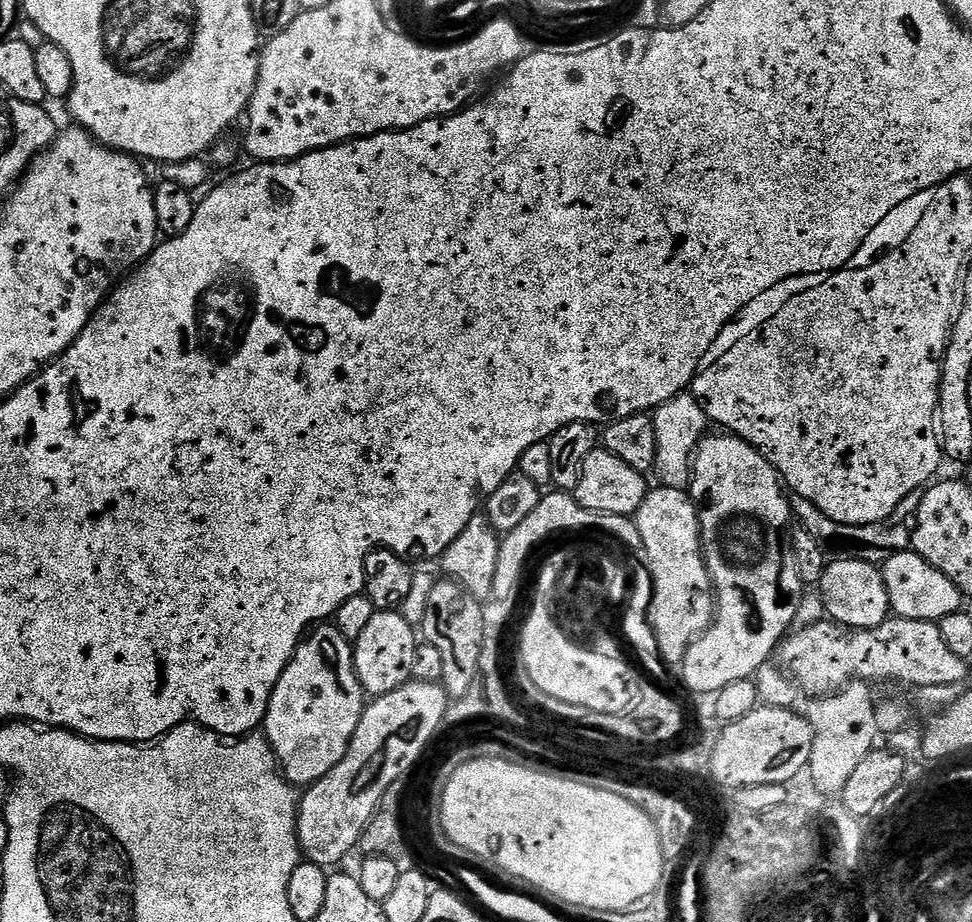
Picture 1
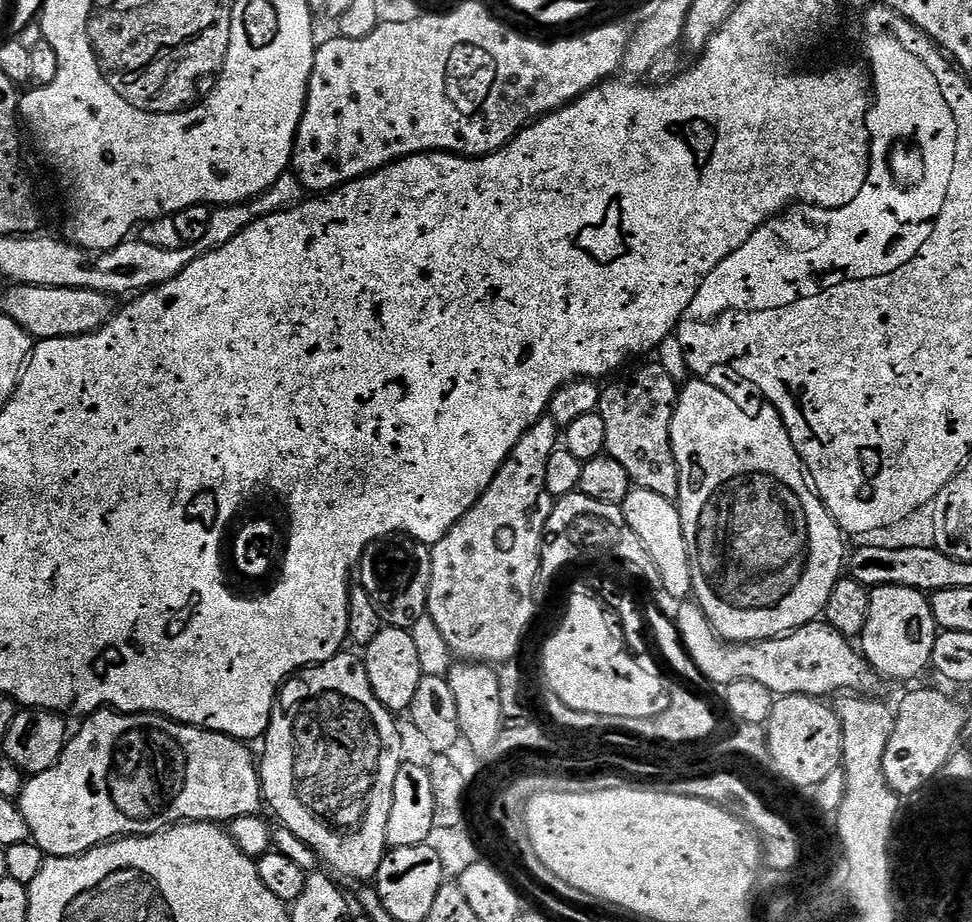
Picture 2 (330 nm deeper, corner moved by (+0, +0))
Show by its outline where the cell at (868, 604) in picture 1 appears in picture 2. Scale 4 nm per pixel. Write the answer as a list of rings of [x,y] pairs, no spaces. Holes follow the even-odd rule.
[[[882,586],[871,589],[870,612],[858,638],[858,648],[868,664],[885,681],[912,680],[932,662],[934,642],[938,635],[936,619],[929,597],[906,586]],[[888,679],[888,680],[887,680]]]

